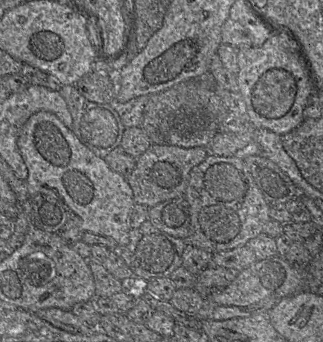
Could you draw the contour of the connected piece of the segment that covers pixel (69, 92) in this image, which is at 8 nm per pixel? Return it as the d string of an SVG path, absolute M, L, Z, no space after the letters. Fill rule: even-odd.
M74 85L61 86L59 93L64 98L72 116L72 131L78 140L96 156L104 159L113 149L120 146L125 128L142 124L143 110L149 96L142 95L127 102L113 99L111 103L95 103L87 100Z

